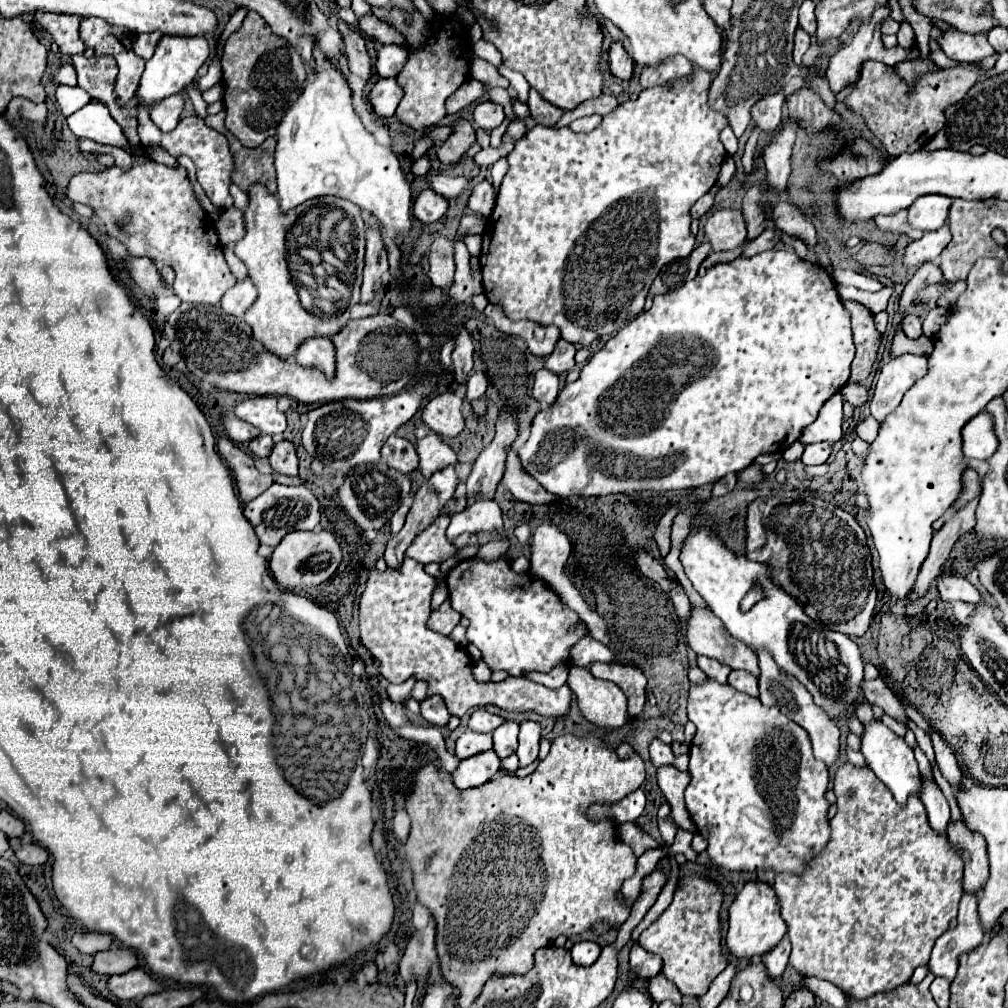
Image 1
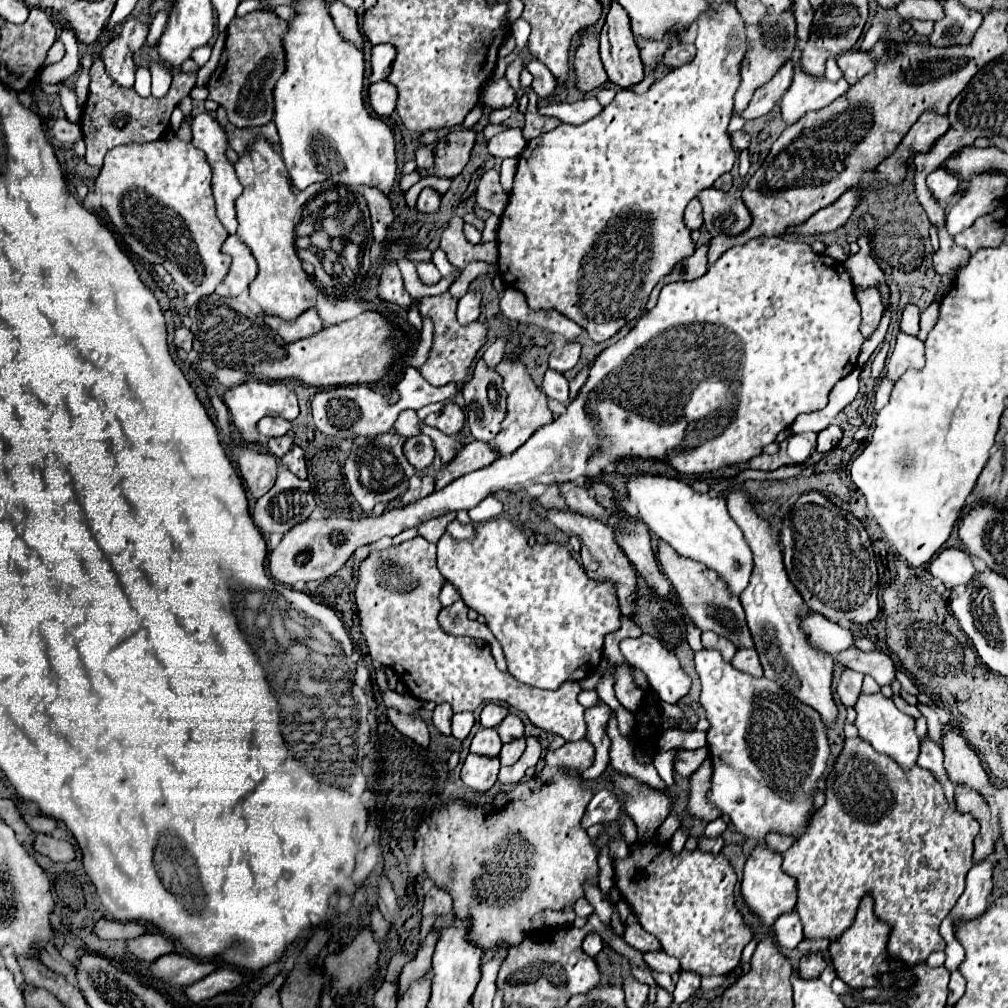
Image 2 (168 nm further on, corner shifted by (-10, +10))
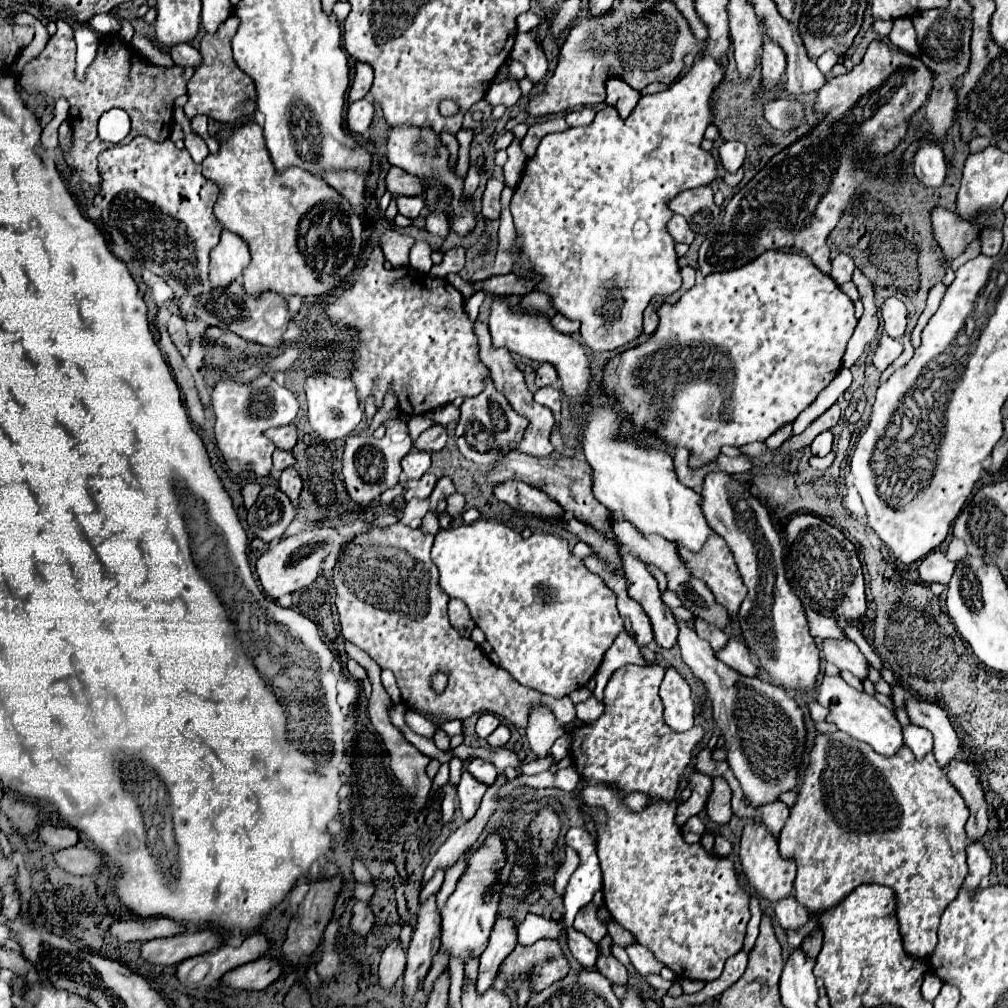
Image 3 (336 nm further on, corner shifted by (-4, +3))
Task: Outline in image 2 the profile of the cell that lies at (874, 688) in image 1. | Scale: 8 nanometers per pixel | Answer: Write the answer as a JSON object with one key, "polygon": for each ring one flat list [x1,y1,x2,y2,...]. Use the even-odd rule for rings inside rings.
{"polygon":[[851,648,839,654,837,660,855,672,869,674,879,686,889,686,895,680,895,666,891,658,881,650,861,652,857,648]]}

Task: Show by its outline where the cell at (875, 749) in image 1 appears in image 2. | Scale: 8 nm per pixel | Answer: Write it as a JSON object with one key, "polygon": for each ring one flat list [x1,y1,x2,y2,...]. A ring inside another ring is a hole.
{"polygon":[[881,692,879,694,861,694,857,704,857,722,855,726,859,728,859,736,869,742,877,752,887,754,889,758,893,758,905,772,909,772,919,756,919,738,915,734,915,718,903,714,901,710,897,710,897,706,893,704,891,698,885,698]]}

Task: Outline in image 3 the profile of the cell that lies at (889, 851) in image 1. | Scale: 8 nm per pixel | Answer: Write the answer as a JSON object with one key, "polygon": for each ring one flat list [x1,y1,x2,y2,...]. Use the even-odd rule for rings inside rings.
{"polygon":[[837,731,817,733,809,751,809,767,789,819,779,833,779,851,797,863,795,897,809,913,835,907,851,889,863,883,887,885,897,895,897,919,905,951,913,957,927,957,937,945,937,927,945,907,957,897,967,875,965,821,969,809,963,797,941,771,933,753,921,761,903,745,895,755,883,757,869,745]]}

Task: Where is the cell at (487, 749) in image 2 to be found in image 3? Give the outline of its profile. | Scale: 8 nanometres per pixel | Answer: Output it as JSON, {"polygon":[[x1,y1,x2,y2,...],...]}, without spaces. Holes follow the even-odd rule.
{"polygon":[[479,757,469,763,467,771,469,771,479,783,483,783,483,785,487,785,487,787,491,787,491,785,497,781,497,777,499,777,499,773,497,773,497,769,493,767,493,763,483,761,483,759,479,759]]}

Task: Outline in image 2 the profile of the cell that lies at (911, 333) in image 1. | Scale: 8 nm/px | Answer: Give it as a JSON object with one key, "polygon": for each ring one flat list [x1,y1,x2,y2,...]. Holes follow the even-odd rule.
{"polygon":[[907,304,901,318,901,332,917,336,919,334,919,314,921,310,915,304]]}

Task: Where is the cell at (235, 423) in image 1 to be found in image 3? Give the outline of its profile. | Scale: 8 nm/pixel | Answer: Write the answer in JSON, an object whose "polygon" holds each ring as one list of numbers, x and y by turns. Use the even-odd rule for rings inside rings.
{"polygon":[[285,425,285,427,277,427,277,429,269,429,269,433,265,433,271,441,275,441,277,449,285,449,291,451,297,445,297,427]]}

